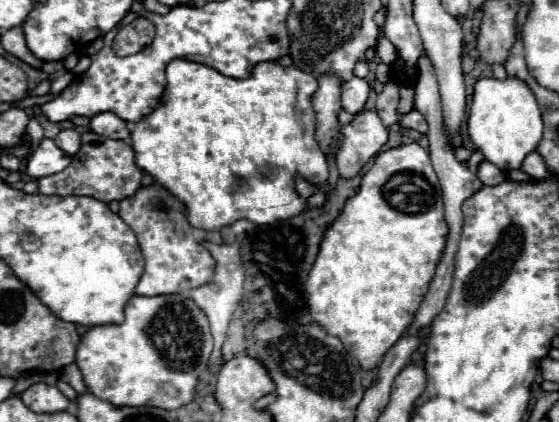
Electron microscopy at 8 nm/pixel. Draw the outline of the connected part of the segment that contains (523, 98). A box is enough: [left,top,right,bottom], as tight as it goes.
[468,76,542,170]

